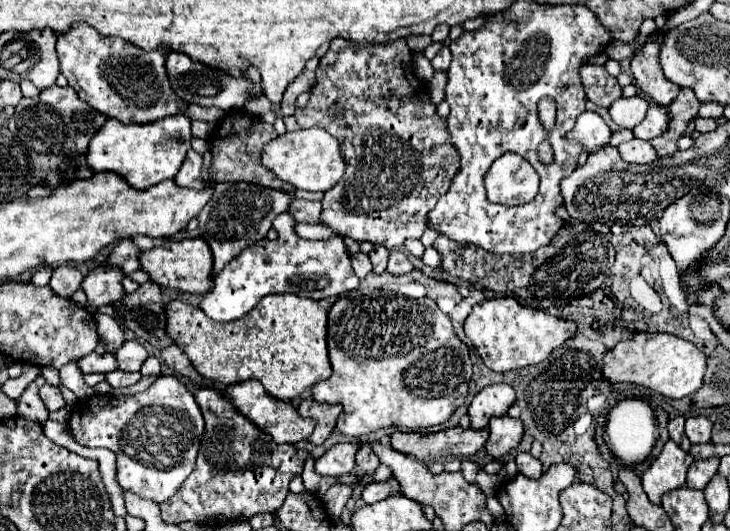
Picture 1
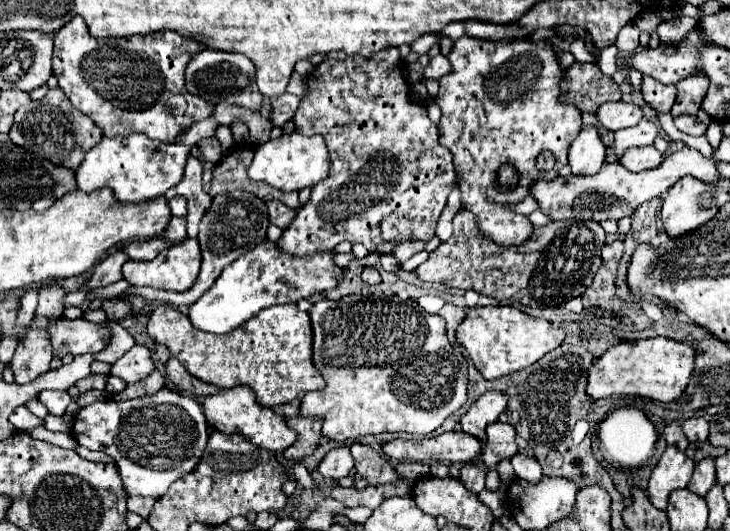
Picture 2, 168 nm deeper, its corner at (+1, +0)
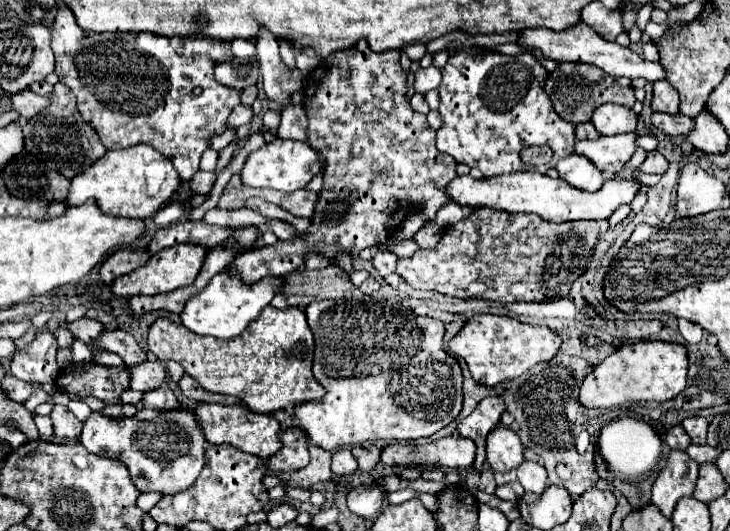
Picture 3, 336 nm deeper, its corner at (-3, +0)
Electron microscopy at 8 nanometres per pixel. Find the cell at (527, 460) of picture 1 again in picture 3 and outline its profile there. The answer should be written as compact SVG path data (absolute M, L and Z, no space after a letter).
M523 461L517 467L517 475L519 475L519 483L523 485L525 491L541 493L547 487L547 471L543 465L539 465L535 461Z

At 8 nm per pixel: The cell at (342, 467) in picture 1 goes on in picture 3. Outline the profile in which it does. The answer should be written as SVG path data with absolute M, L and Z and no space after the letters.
M339 449L339 451L333 453L331 471L333 471L333 475L337 475L337 477L351 475L351 473L357 471L357 461L355 461L351 449Z

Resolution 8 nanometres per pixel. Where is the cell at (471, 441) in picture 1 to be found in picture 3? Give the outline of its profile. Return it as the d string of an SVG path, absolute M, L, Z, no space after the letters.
M449 435L429 445L387 445L381 451L385 465L427 465L427 467L471 467L475 461L475 443Z

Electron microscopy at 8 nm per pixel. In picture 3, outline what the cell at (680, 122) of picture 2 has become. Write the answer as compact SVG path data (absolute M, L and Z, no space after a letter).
M653 113L651 117L653 127L661 129L665 135L689 135L695 129L695 121L683 115L665 115L665 113Z

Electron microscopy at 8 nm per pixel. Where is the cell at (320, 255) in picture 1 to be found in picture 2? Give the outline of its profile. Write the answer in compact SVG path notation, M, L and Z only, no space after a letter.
M263 241L253 251L241 255L241 259L235 259L229 267L225 267L213 287L189 307L187 317L199 331L225 335L249 321L261 309L281 303L297 303L309 295L333 289L341 283L341 279L343 269L333 263L333 253L293 257L281 253L273 241Z

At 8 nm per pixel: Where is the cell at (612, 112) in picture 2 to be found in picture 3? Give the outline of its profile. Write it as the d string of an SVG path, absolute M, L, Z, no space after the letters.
M605 103L597 107L593 113L593 125L601 135L617 135L627 133L637 127L637 113L627 107L619 107L615 103Z

